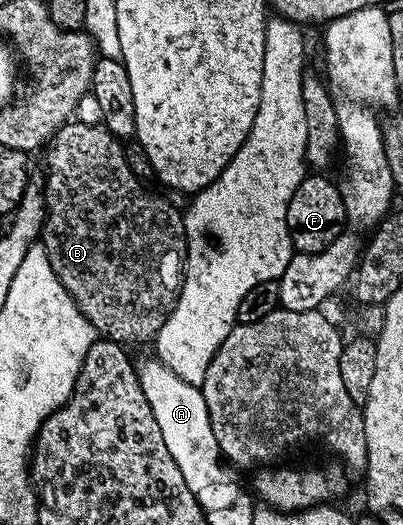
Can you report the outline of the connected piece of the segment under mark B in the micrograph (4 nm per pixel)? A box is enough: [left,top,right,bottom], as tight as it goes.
[40,120,187,343]

